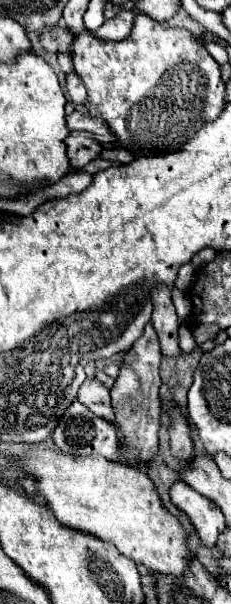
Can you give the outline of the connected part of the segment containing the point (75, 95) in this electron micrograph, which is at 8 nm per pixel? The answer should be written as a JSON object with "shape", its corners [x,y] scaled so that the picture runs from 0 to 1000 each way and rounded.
{"shape":[[[303,119],[303,123],[286,126],[286,149],[294,149],[294,159],[312,162],[312,169],[320,169],[329,175],[346,175],[346,172],[372,169],[372,146],[364,146],[355,132],[346,132],[320,119]]]}

